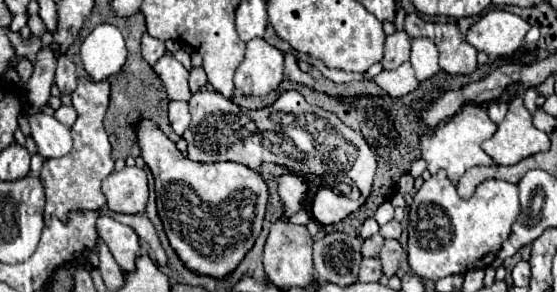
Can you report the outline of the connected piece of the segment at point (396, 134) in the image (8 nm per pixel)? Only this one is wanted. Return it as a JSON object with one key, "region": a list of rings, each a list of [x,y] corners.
{"region":[[[441,71],[441,79],[439,75],[425,81],[421,87],[419,87],[419,93],[407,93],[405,97],[389,97],[389,95],[383,95],[383,97],[369,97],[369,95],[361,95],[361,97],[329,97],[325,93],[317,93],[315,89],[309,89],[309,87],[303,87],[303,85],[297,85],[297,83],[289,83],[285,81],[283,83],[283,89],[295,89],[299,91],[311,105],[317,105],[317,107],[323,107],[327,111],[333,111],[339,115],[339,119],[349,125],[351,129],[355,129],[357,133],[361,133],[365,137],[365,141],[369,143],[369,147],[373,149],[375,157],[377,157],[377,175],[375,175],[375,181],[373,181],[373,191],[369,195],[369,199],[361,205],[361,209],[357,209],[355,213],[351,213],[347,219],[339,221],[339,223],[333,223],[333,225],[327,225],[323,227],[325,233],[331,233],[331,231],[341,231],[341,233],[347,233],[347,235],[359,235],[359,227],[363,225],[365,219],[373,217],[377,207],[381,203],[385,203],[387,199],[393,197],[395,193],[395,187],[397,187],[397,181],[401,175],[409,173],[409,167],[411,163],[415,163],[417,159],[421,159],[421,151],[419,151],[419,139],[425,131],[425,125],[421,121],[421,113],[433,103],[433,99],[439,99],[447,89],[453,89],[453,87],[461,87],[465,83],[469,83],[471,77],[453,77],[453,75],[447,75]]]}

